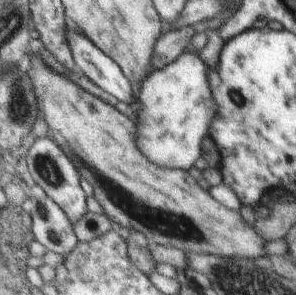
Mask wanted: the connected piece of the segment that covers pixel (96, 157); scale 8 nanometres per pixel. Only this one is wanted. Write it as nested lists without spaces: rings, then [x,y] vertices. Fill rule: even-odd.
[[[39,53],[31,55],[29,63],[31,64],[31,67],[29,67],[29,71],[26,72],[27,77],[33,81],[33,90],[36,93],[37,103],[39,103],[38,109],[41,109],[42,119],[45,121],[45,126],[47,126],[48,129],[48,137],[59,147],[59,149],[61,149],[61,151],[63,151],[63,153],[65,153],[65,157],[67,157],[67,159],[71,161],[71,165],[75,167],[75,172],[79,175],[79,178],[91,185],[91,189],[93,189],[91,196],[101,206],[103,214],[115,228],[141,232],[148,242],[159,244],[161,246],[169,245],[181,250],[184,253],[203,253],[225,258],[243,258],[247,260],[253,260],[263,255],[267,255],[264,249],[266,243],[265,239],[261,237],[255,229],[253,229],[254,225],[250,225],[242,219],[239,211],[236,209],[227,209],[227,207],[215,201],[215,199],[209,195],[208,191],[201,189],[199,185],[197,185],[197,181],[189,175],[187,170],[165,169],[165,167],[155,165],[155,163],[149,161],[149,159],[141,153],[139,147],[136,145],[137,137],[134,123],[129,121],[125,115],[121,115],[117,109],[114,109],[111,105],[107,105],[105,101],[101,101],[101,99],[93,97],[93,95],[90,95],[87,91],[83,91],[81,87],[77,87],[77,85],[75,85],[73,81],[69,81],[67,77],[58,75],[55,71],[53,71],[53,69],[49,69],[49,67],[41,61]]]

